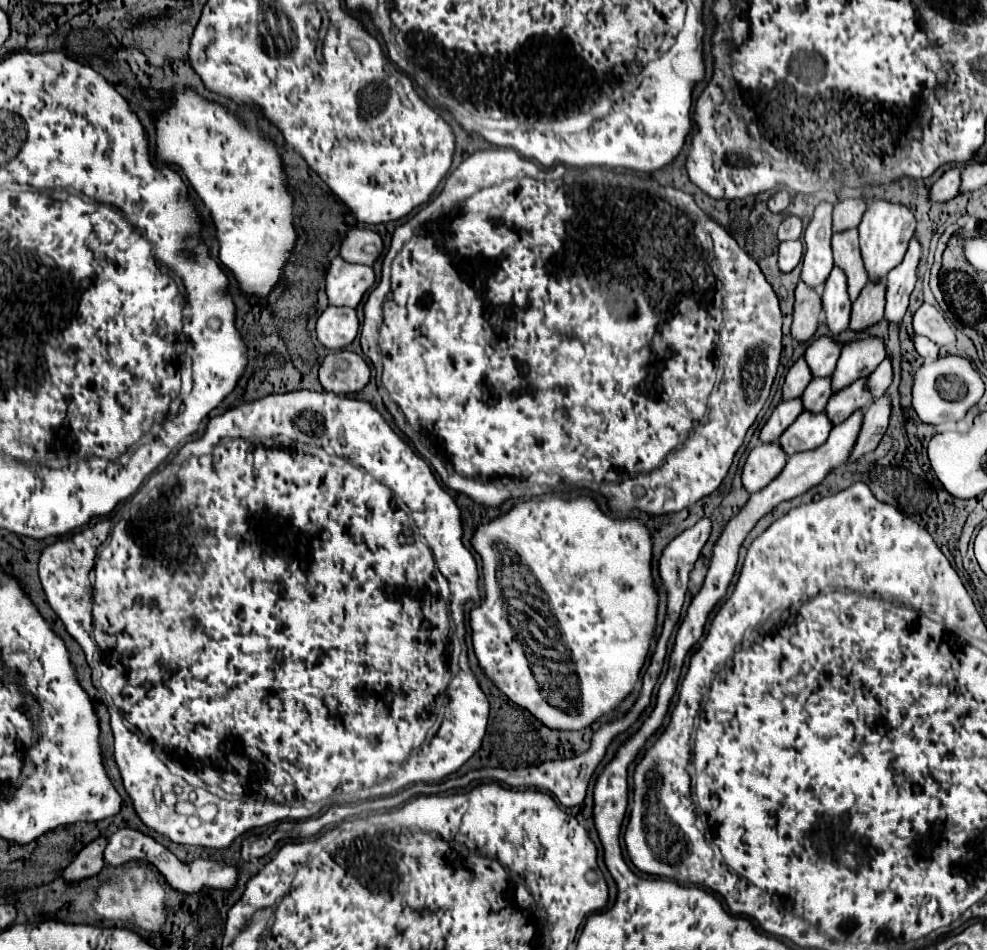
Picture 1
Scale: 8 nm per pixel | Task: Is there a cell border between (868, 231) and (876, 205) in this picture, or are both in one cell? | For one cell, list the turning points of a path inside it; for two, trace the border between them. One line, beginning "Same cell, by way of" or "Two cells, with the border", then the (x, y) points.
Same cell, by way of (865, 226)

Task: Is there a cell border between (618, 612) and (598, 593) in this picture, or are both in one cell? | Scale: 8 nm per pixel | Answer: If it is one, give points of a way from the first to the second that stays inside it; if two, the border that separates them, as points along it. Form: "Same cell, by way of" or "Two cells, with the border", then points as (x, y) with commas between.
Same cell, by way of (608, 602)

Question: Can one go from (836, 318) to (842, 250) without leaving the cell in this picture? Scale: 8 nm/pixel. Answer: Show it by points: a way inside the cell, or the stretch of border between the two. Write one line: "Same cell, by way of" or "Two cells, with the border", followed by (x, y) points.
Two cells, with the border (834, 267), (840, 268), (845, 273), (845, 276), (847, 277), (848, 295), (852, 303)

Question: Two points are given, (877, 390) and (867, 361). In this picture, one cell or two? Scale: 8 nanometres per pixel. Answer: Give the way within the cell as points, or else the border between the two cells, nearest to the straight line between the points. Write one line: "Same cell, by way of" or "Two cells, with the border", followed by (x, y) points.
Two cells, with the border (866, 379), (866, 377), (869, 377), (877, 369), (877, 366), (881, 364), (883, 360), (886, 359)

